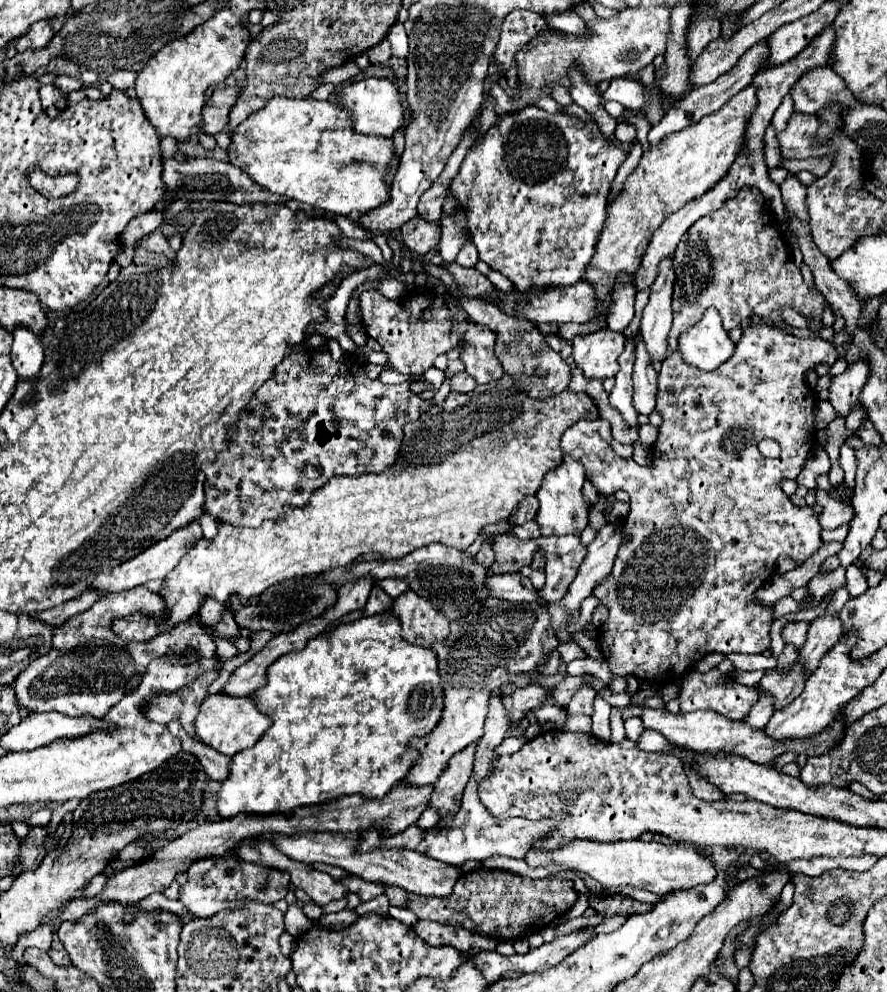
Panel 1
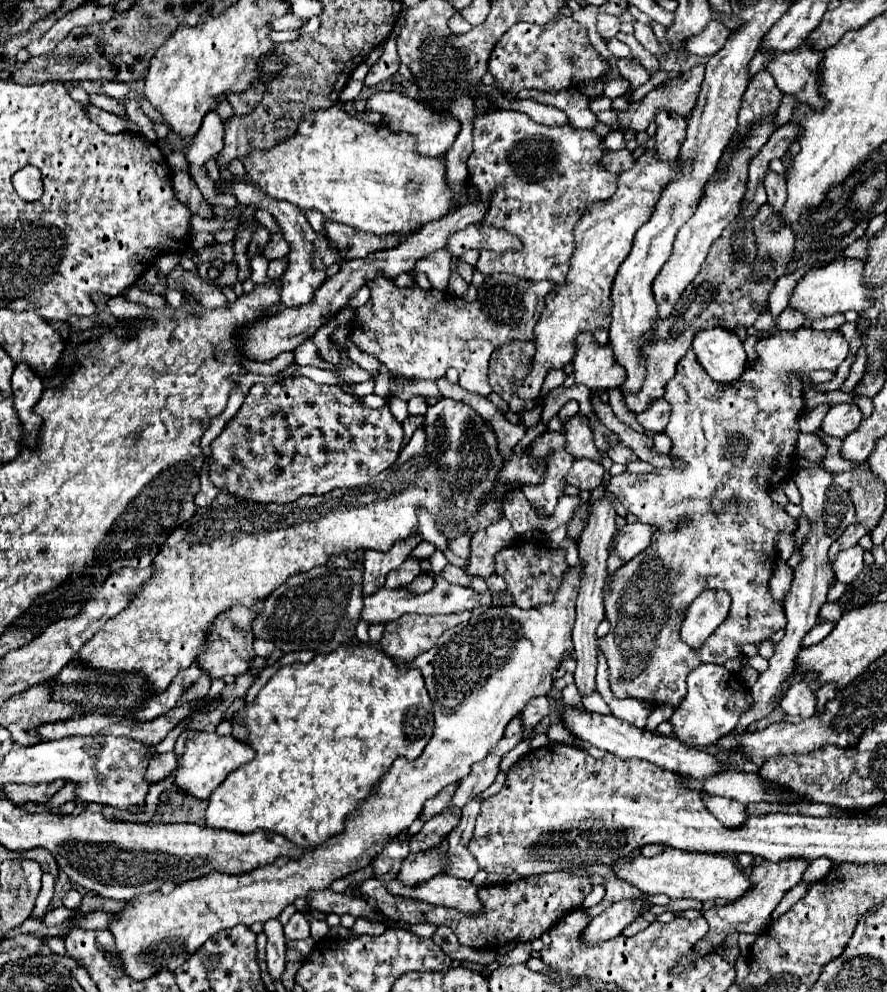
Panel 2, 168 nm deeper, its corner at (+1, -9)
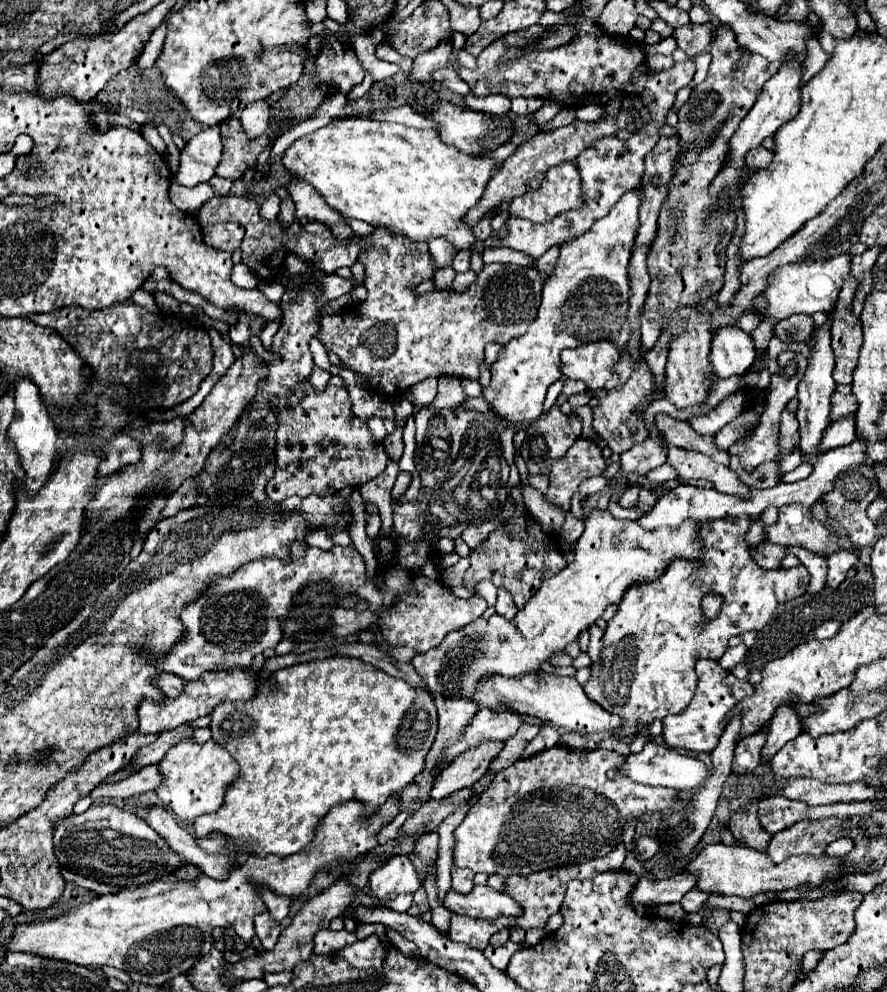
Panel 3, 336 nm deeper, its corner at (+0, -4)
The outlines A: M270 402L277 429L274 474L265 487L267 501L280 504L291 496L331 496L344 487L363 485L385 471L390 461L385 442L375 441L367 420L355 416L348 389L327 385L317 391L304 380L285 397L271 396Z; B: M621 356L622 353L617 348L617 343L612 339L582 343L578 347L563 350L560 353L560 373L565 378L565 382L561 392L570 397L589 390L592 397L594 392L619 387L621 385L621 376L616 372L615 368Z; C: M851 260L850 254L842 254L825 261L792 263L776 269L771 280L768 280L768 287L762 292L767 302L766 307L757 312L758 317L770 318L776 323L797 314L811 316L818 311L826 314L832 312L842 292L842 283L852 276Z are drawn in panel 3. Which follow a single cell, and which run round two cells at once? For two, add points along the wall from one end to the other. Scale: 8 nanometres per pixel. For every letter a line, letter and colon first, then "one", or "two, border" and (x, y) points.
A: one
B: two, border (565, 379), (581, 380), (593, 392)
C: one

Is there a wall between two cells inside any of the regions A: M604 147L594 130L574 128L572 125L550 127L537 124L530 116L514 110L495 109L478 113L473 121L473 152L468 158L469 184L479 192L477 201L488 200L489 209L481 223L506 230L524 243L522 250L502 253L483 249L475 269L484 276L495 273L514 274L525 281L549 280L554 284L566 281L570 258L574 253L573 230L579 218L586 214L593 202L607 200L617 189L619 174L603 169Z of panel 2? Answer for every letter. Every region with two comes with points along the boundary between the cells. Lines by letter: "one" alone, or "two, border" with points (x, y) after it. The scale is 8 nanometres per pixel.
A: one

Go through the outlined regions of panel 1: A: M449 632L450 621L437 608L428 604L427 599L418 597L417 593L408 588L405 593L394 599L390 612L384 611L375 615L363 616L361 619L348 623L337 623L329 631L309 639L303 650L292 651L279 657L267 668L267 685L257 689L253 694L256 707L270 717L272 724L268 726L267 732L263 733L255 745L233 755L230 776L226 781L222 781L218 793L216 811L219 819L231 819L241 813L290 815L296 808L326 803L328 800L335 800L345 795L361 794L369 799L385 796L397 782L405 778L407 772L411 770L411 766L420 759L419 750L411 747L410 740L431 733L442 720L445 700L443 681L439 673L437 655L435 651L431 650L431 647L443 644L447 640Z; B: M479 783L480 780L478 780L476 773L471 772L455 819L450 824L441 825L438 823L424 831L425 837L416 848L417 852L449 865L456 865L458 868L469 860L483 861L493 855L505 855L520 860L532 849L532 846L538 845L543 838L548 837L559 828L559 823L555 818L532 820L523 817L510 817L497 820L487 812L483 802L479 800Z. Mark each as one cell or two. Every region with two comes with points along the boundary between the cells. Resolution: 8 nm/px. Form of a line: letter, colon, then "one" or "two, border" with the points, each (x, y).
A: two, border (390, 612), (399, 619), (401, 635), (404, 638), (414, 644), (430, 648)
B: one

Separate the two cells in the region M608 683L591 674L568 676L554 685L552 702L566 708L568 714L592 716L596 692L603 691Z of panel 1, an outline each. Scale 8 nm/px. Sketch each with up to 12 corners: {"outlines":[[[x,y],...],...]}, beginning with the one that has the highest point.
{"outlines":[[[591,674],[568,676],[554,685],[552,702],[566,708],[584,685],[596,692],[607,682]],[[578,689],[566,709],[571,715],[592,716],[596,689]]]}

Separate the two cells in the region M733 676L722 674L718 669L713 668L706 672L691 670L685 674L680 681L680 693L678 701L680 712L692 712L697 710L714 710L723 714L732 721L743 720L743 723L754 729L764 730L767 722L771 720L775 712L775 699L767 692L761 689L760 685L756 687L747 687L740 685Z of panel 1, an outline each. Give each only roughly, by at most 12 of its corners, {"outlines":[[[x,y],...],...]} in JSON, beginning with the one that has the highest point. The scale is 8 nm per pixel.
{"outlines":[[[713,668],[680,681],[680,712],[714,710],[746,717],[759,698]],[[756,686],[757,702],[743,723],[764,730],[775,712],[775,699]]]}

